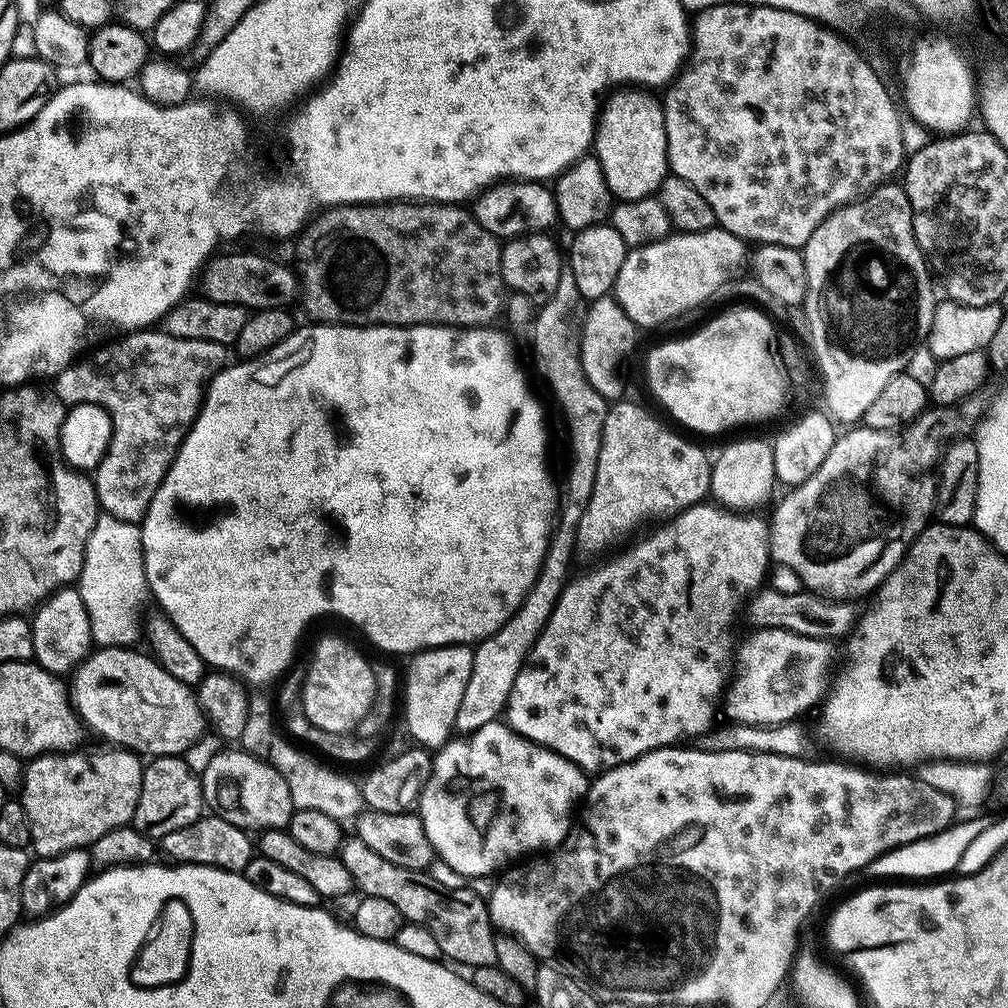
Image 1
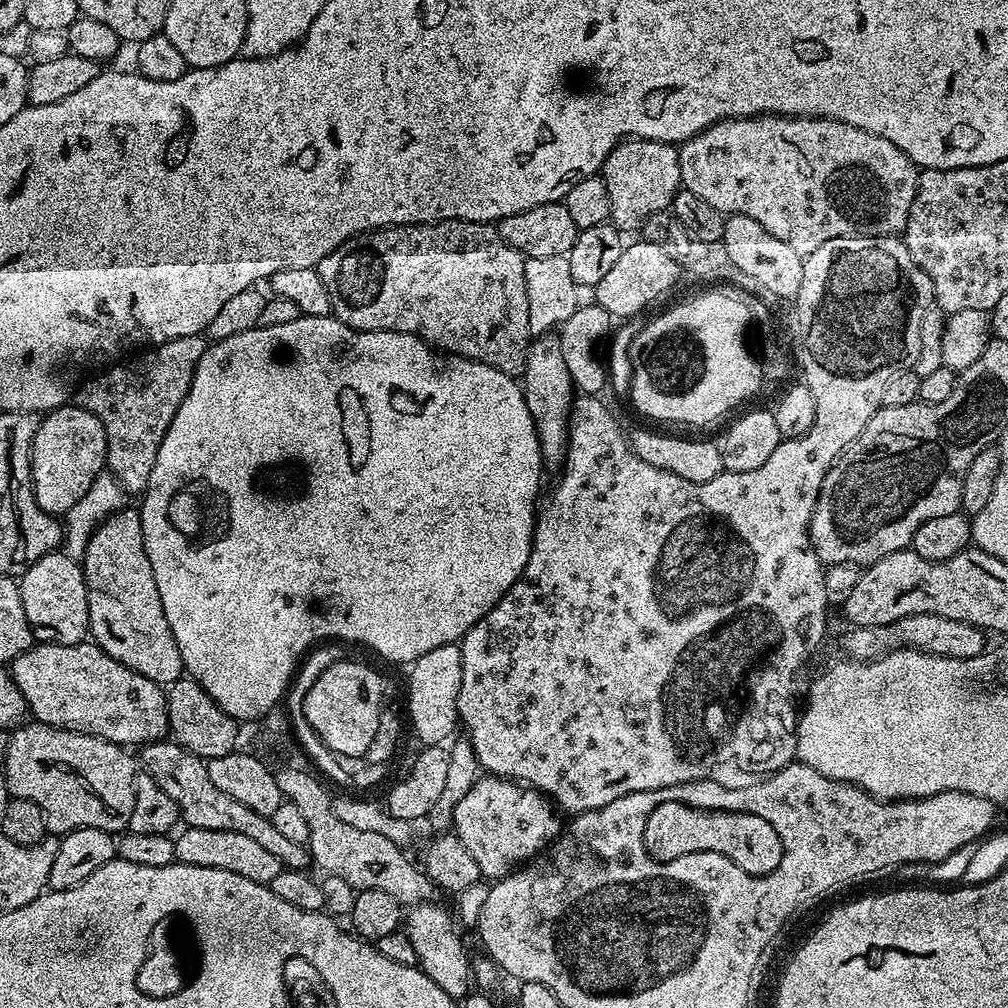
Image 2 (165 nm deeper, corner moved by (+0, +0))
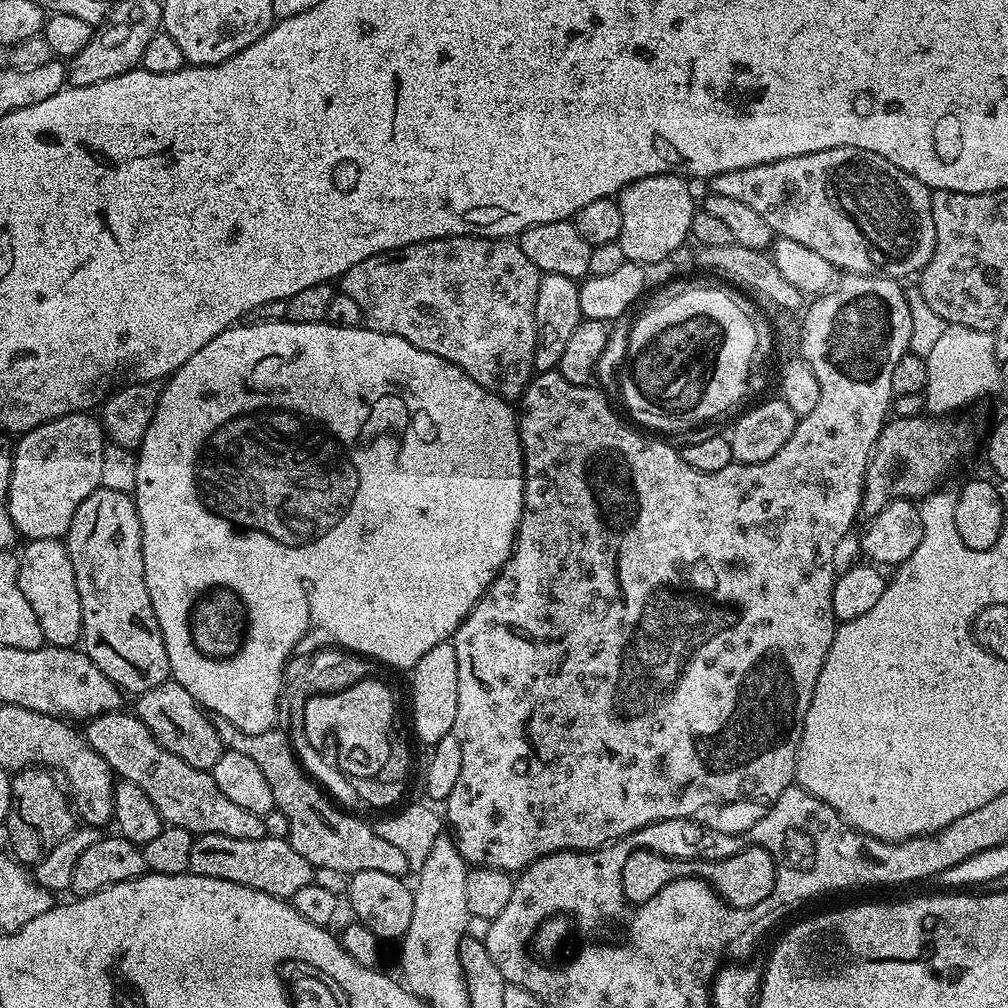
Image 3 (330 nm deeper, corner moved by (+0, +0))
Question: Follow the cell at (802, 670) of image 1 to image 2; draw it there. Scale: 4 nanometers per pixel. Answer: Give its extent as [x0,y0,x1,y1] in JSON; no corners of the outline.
[847,614,986,660]

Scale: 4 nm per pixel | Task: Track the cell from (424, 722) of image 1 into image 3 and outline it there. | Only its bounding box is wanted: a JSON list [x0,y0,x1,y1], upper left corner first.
[410,642,458,746]

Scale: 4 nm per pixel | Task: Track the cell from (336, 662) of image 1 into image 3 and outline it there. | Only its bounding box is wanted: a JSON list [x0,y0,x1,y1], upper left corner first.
[305,678,396,777]

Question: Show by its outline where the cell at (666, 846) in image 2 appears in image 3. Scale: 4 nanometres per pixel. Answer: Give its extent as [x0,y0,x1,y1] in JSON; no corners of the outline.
[624,846,776,909]

